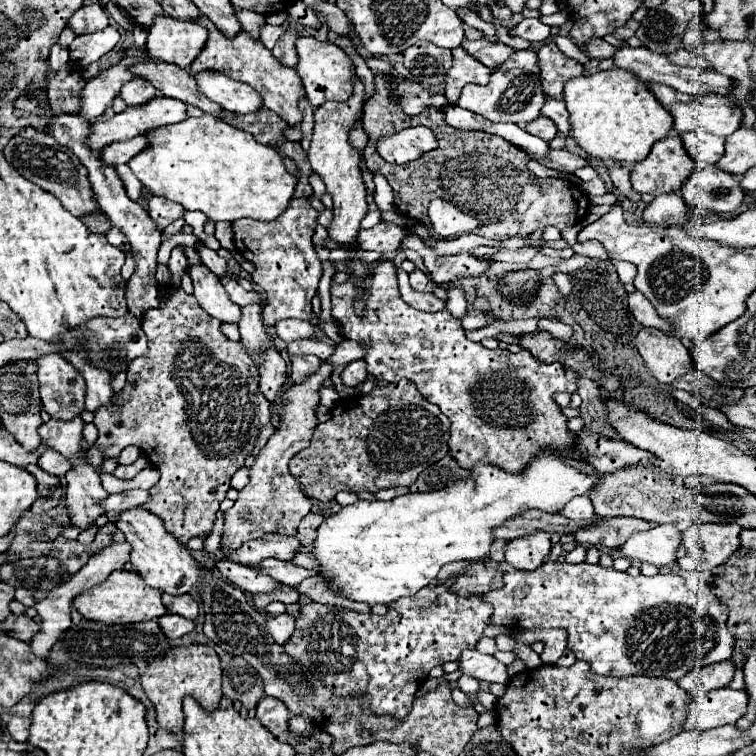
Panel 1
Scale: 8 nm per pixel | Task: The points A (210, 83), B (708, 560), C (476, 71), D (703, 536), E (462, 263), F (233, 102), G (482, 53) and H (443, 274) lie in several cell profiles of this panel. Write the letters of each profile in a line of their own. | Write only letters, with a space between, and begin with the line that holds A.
A F
B D
C
E H
G

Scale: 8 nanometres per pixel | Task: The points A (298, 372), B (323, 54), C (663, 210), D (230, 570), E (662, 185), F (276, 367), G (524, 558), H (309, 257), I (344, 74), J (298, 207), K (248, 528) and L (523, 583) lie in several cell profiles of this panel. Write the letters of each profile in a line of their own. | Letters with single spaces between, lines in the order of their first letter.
A
B I
C
D
E
F
G
H J
K
L

